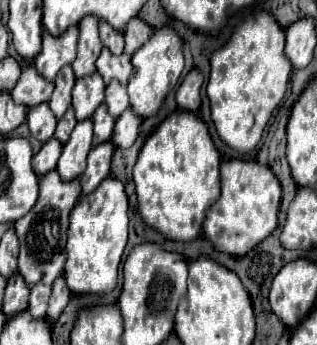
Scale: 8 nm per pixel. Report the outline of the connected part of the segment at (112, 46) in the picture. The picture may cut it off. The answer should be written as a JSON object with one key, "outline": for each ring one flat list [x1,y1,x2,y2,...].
{"outline":[[99,22,99,36,105,48,109,48,113,54,123,54,123,34,113,30,107,22]]}

